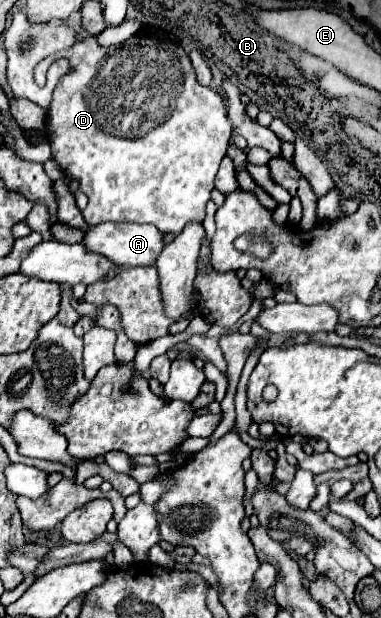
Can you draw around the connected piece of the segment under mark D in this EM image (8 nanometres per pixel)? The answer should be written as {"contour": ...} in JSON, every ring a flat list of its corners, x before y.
{"contour":[[89,36,89,38,73,44,73,48,65,48,61,52,55,52,49,58,41,60,41,64,37,64,37,68,35,68,35,82,39,86,45,84,49,66,55,60,59,60,59,58,69,58,71,60,73,74,65,74,59,80,59,84,55,86,53,100,51,100,49,110,47,110,45,128,47,128,49,144,51,144,51,150,53,150,53,160,59,164,59,168,63,170,65,176,69,176,69,178,79,182,81,192,85,192,87,198,89,198,89,204,83,210,85,222,89,226,95,226,95,224,101,224,101,222,147,222,147,224,155,224,163,234,167,234,167,232,179,234,183,230,183,226,187,222,191,222,191,220,203,222,205,204,209,202,209,194,215,188,213,180,215,180,215,174,217,174,221,158,227,152,229,138,233,134,233,126,231,126,231,122,229,122,229,118,225,114,223,96,217,90,211,90,211,88,201,86,197,82,197,76,195,76,195,70,191,66,191,60,189,60,187,52,181,46,173,46,173,44,165,42,165,40,155,40,155,38,147,38,147,36,129,38,121,46,99,46,97,40,93,36]]}

